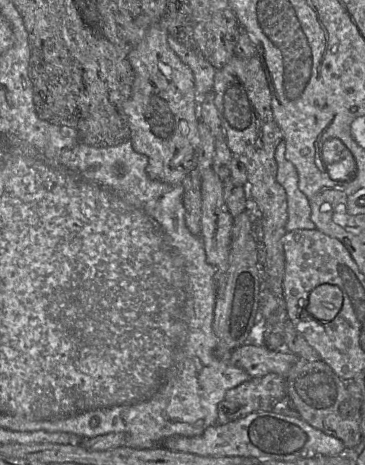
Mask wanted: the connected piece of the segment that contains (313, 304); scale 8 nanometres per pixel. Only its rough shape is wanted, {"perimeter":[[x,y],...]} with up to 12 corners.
{"perimeter":[[322,284],[310,292],[306,310],[319,322],[332,322],[343,292]]}

